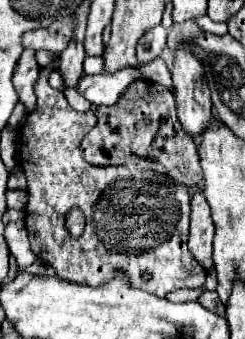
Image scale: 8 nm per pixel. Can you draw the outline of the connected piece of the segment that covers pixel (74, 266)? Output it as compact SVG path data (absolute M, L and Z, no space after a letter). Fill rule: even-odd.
M55 54L57 60L53 60L53 64L49 64L49 68L41 68L39 70L39 78L35 82L35 96L37 96L37 108L27 114L27 120L21 124L19 128L19 162L21 162L21 168L27 176L27 196L29 196L29 202L25 206L25 228L29 232L29 242L31 242L31 250L33 254L43 260L45 264L49 264L55 274L61 278L61 280L69 280L69 282L75 282L75 284L89 284L89 286L97 286L99 284L105 284L109 280L113 280L113 274L115 272L123 272L127 278L129 278L129 284L133 284L133 288L141 288L145 292L151 292L155 296L165 296L177 288L201 288L203 282L205 282L205 268L201 268L201 264L197 264L197 260L193 260L193 254L189 252L187 248L187 238L189 238L189 190L187 186L183 184L177 184L175 180L169 180L167 176L161 176L157 172L149 172L149 170L143 170L143 168L137 168L137 166L93 166L93 164L87 164L87 160L81 156L81 140L83 140L83 132L89 132L89 122L95 122L95 112L89 110L89 112L75 112L67 100L65 100L65 94L59 92L59 90L53 90L49 86L49 74L59 70L59 54ZM73 208L81 208L83 216L85 216L85 228L83 228L83 234L79 238L73 238L69 236L69 230L65 228L65 216L73 210ZM147 270L151 272L151 280L145 282L141 280L141 272Z

